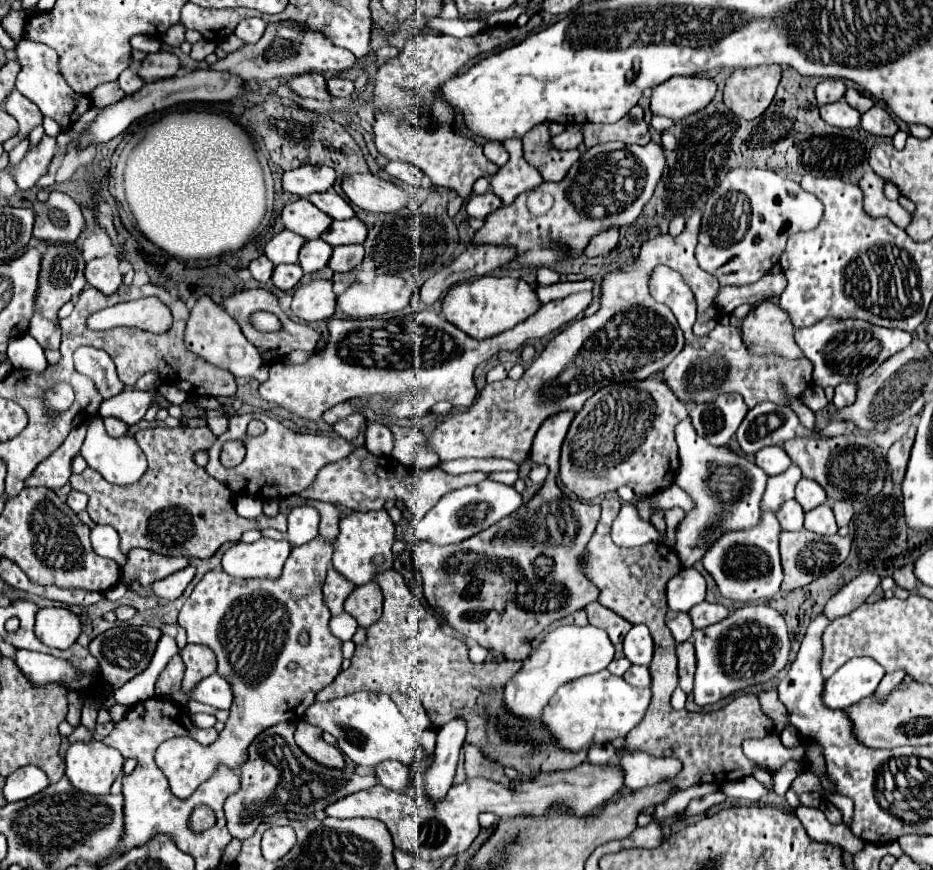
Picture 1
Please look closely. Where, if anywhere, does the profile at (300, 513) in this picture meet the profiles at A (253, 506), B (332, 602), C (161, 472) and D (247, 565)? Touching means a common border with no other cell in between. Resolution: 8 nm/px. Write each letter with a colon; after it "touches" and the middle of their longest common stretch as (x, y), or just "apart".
A: apart
B: apart
C: touches (286, 525)
D: touches (288, 541)

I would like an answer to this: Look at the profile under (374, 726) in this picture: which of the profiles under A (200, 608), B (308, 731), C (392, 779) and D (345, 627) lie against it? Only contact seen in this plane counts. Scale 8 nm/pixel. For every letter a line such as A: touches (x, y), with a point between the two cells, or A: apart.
A: touches (306, 709)
B: touches (314, 725)
C: touches (394, 760)
D: apart

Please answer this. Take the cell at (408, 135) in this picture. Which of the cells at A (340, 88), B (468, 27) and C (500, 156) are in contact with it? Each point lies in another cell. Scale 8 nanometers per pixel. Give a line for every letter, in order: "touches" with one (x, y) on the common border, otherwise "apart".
A: apart
B: touches (466, 36)
C: touches (489, 160)

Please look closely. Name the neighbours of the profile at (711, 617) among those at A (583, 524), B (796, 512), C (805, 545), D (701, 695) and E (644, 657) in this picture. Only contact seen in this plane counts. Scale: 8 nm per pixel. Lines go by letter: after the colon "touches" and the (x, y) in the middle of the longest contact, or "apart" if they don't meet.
A: apart
B: apart
C: apart
D: touches (715, 622)
E: apart

